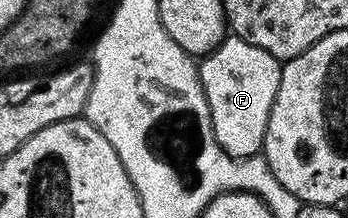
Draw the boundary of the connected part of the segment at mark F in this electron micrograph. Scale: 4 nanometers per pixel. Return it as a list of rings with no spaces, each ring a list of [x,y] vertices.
[[[233,35],[201,58],[198,77],[208,99],[214,134],[225,153],[233,157],[256,157],[263,152],[281,74],[282,65],[268,51],[260,51],[260,47],[252,47],[252,43]]]

